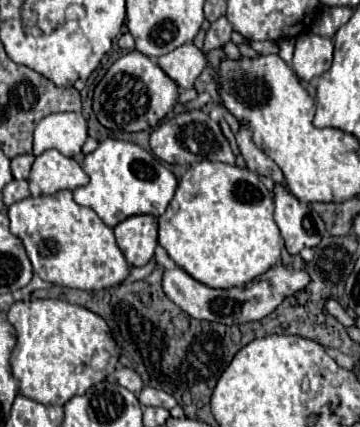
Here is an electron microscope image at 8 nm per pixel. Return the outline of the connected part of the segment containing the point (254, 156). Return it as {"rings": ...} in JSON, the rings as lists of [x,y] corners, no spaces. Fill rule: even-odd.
{"rings":[[[239,123],[239,131],[237,131],[237,145],[239,151],[247,163],[249,171],[257,171],[261,175],[271,177],[275,183],[285,183],[281,169],[277,167],[277,163],[273,163],[273,159],[269,159],[255,143],[253,143],[253,133],[249,131],[247,123]]]}

